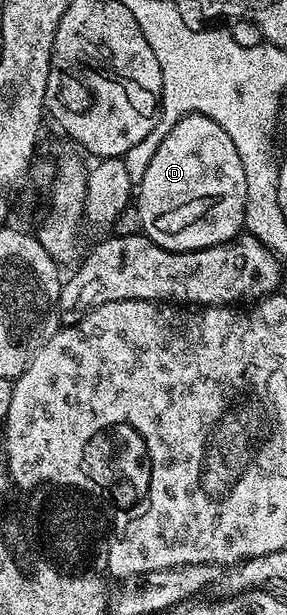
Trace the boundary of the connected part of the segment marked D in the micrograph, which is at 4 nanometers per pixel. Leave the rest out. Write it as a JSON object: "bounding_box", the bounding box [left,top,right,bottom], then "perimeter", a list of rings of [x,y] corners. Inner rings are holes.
{"bounding_box":[136,115,248,251],"perimeter":[[[185,115],[176,125],[172,125],[163,134],[156,153],[152,153],[152,161],[148,161],[148,169],[144,169],[142,182],[136,187],[136,206],[140,213],[140,221],[144,234],[156,245],[160,245],[169,251],[199,251],[205,247],[215,247],[221,243],[227,243],[230,239],[238,238],[240,232],[246,226],[246,198],[248,197],[248,181],[244,181],[244,165],[240,165],[240,153],[236,153],[236,145],[232,145],[232,137],[216,125],[216,121],[209,119],[207,115]]]}

